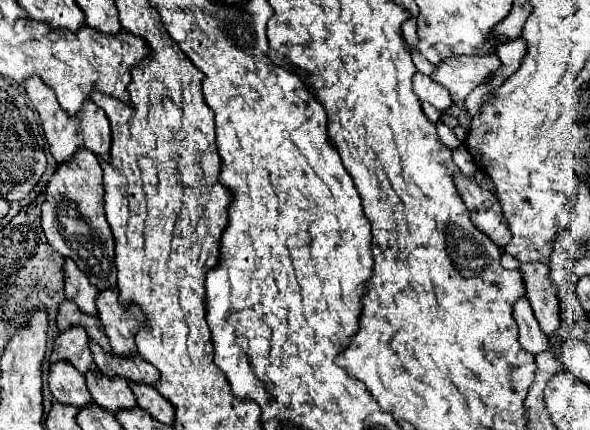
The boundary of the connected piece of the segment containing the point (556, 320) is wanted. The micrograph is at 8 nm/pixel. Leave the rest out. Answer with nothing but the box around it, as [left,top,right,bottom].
[521,262,561,336]

